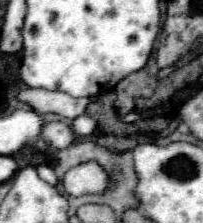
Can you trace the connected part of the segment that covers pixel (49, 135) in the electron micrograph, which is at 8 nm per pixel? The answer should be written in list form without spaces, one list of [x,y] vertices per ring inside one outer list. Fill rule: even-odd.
[[[49,121],[49,123],[43,123],[43,129],[37,139],[47,141],[55,149],[67,149],[73,143],[75,135],[73,135],[71,127],[65,125],[63,121]]]

